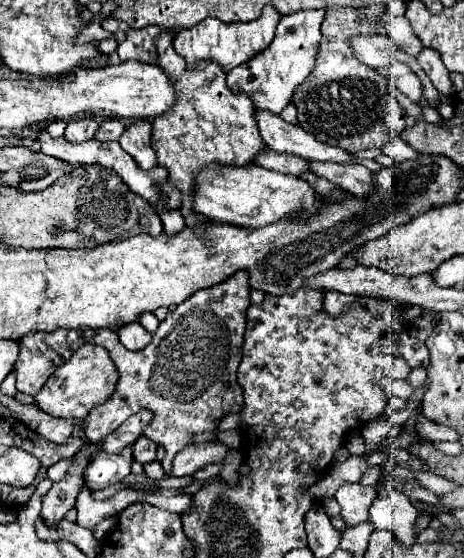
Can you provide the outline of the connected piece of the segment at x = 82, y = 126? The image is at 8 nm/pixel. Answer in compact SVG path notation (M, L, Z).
M69 120L67 130L65 130L65 140L73 144L93 140L97 128L99 128L97 120Z

